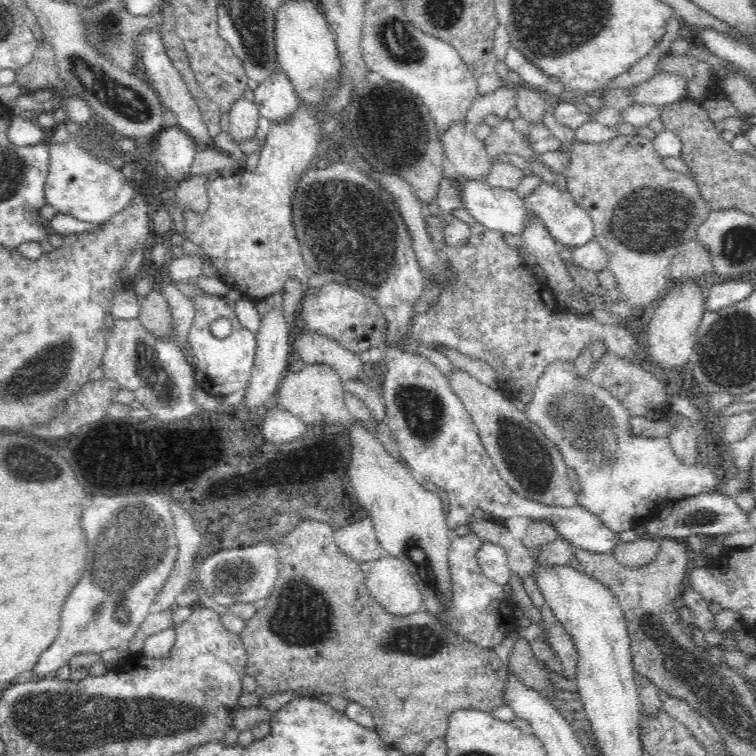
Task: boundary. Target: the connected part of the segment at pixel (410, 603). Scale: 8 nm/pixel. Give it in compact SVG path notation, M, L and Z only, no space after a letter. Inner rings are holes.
M384 556L373 561L366 575L370 594L386 612L407 616L423 609L423 597L416 581L399 558Z

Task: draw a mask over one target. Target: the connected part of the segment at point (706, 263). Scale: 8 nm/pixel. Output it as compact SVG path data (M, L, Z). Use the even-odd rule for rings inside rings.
M694 236L693 241L685 242L678 246L678 250L668 268L668 280L670 285L678 280L688 278L699 279L703 274L710 274L712 257L710 251Z

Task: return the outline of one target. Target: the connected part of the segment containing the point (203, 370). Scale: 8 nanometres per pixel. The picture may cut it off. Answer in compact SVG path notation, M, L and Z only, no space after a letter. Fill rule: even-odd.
M202 290L198 296L190 296L190 301L196 307L196 314L194 314L187 340L192 347L192 353L194 353L193 374L197 386L208 395L216 398L224 398L247 388L258 346L257 334L241 325L232 303L224 296L217 296L215 292L208 294ZM218 318L228 318L234 327L232 334L224 340L214 338L208 330L210 324Z

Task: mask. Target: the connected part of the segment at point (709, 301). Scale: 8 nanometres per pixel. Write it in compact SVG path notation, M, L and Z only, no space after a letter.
M753 273L713 284L706 294L705 310L720 310L744 300L753 291L752 279Z

